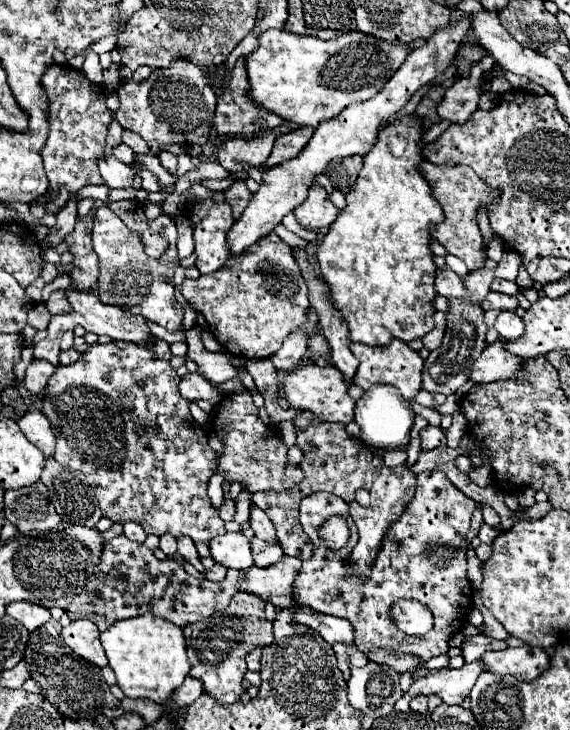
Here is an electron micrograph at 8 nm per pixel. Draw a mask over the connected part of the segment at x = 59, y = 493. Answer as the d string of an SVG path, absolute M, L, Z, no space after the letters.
M48 458L40 480L48 488L50 500L64 522L94 528L102 518L94 492L88 488L82 472L60 466L54 458Z

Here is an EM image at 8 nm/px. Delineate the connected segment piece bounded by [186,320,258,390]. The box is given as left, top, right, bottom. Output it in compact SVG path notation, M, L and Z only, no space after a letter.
M198 320L186 332L186 338L188 338L188 358L192 358L200 366L202 374L210 382L214 382L214 386L218 386L218 384L222 384L222 382L236 376L236 378L240 378L240 382L244 384L246 390L258 390L252 376L246 370L240 370L240 368L232 366L230 358L226 354L222 354L222 352L212 354L204 348L204 344L202 344L202 326L198 324Z

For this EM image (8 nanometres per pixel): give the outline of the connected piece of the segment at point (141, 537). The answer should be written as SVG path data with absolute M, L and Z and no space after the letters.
M128 522L128 524L124 524L124 534L126 534L128 540L140 542L140 544L146 540L146 532L144 532L142 526L136 524L136 522Z

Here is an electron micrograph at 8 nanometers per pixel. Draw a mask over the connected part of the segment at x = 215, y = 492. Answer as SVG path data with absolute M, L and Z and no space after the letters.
M214 473L210 479L207 493L211 500L212 505L219 509L223 501L223 489L222 484L224 482L224 477L222 474Z

